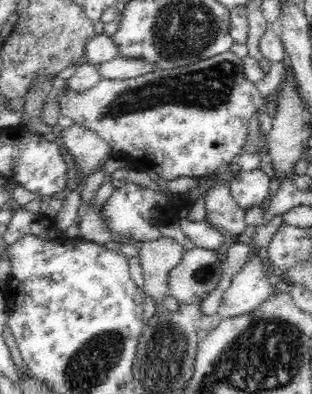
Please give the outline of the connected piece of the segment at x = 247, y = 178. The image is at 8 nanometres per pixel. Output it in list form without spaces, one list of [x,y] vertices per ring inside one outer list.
[[[261,168],[238,172],[234,181],[230,183],[232,198],[243,210],[260,205],[269,197],[268,191],[270,191],[270,179]]]

